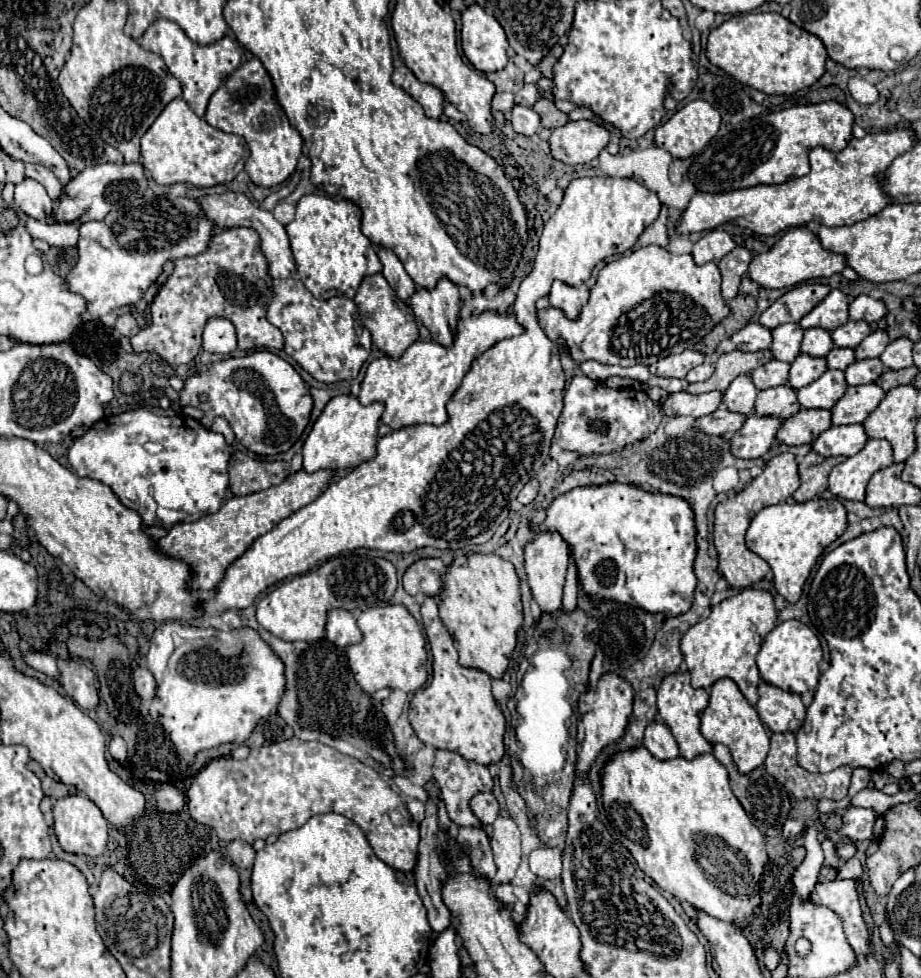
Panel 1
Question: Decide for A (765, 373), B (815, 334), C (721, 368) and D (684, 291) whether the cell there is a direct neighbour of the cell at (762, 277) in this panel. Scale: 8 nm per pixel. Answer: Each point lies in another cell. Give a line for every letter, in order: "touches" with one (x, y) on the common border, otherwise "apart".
A: apart
B: apart
C: apart
D: apart

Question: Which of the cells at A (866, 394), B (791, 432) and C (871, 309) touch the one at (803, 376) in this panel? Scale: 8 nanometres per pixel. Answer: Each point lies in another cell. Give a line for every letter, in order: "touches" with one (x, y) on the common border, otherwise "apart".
A: apart
B: apart
C: apart

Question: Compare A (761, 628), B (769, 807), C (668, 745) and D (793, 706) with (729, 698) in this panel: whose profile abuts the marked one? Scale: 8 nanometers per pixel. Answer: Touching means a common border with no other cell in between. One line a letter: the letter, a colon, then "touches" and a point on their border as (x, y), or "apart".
A: touches (736, 686)
B: touches (734, 761)
C: apart
D: touches (761, 720)

